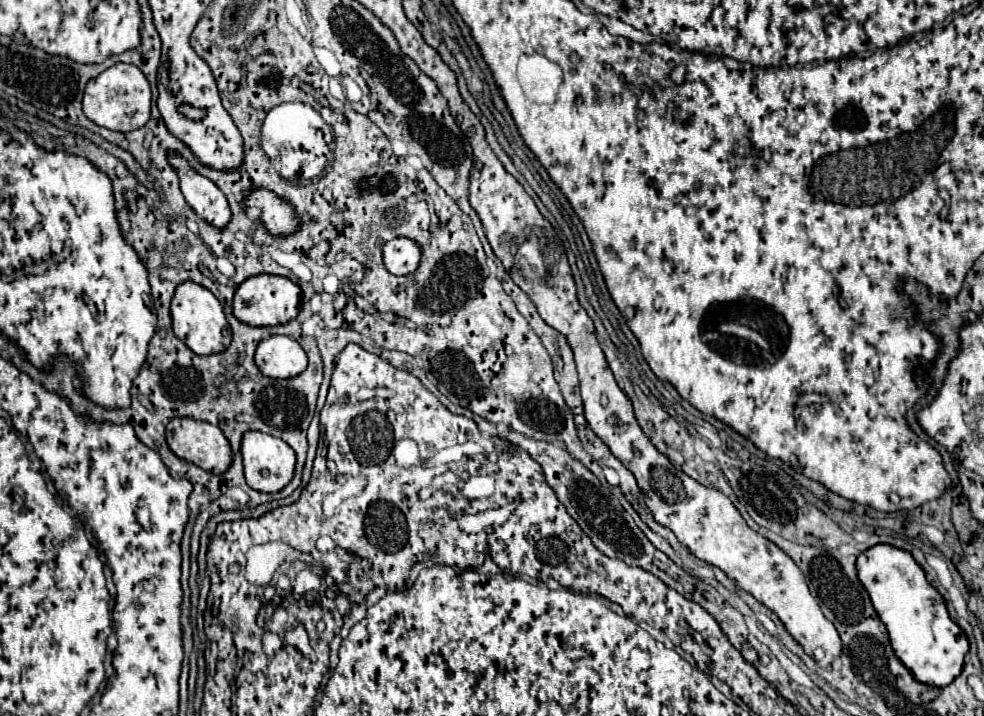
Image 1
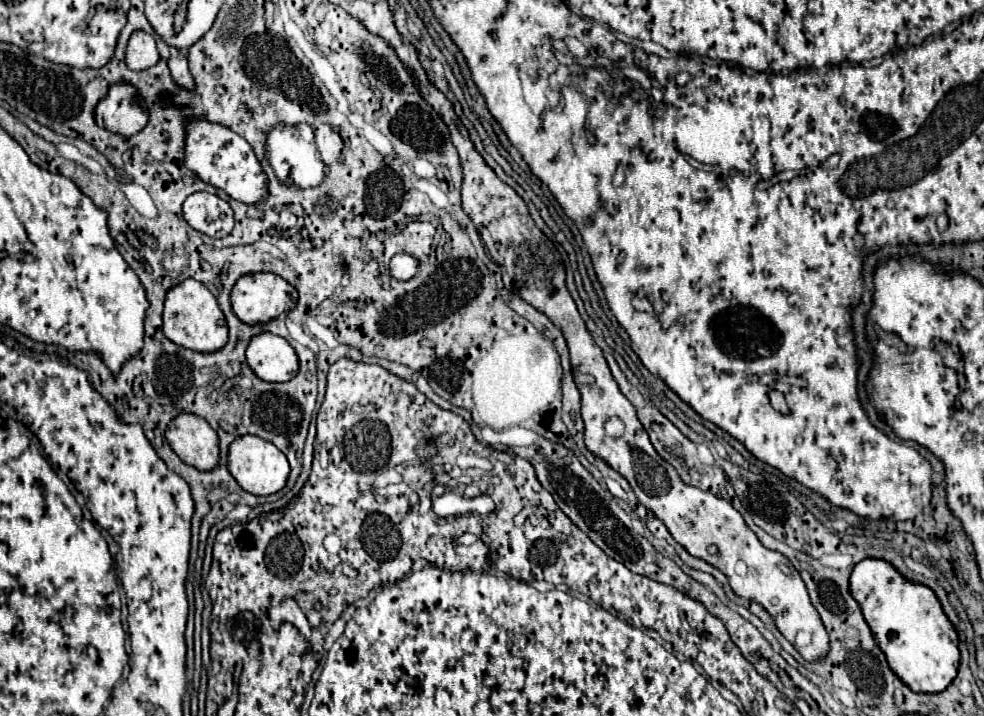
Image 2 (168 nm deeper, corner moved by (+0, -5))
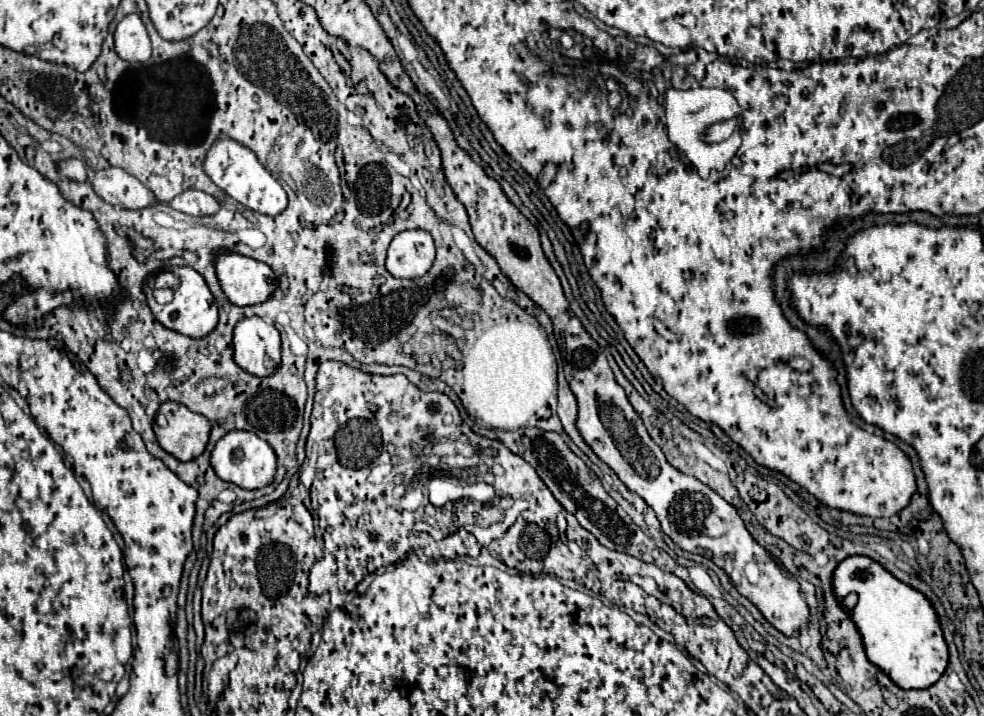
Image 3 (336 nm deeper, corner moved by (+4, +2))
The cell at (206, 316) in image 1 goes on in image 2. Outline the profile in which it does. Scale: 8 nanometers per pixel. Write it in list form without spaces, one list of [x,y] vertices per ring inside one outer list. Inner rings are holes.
[[[189,278],[167,292],[163,310],[163,334],[183,348],[207,354],[217,352],[227,344],[227,322],[215,296],[201,282]]]

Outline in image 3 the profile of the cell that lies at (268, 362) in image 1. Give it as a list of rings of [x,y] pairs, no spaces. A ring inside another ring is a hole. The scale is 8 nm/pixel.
[[[261,317],[241,319],[233,329],[233,359],[251,375],[271,375],[281,365],[281,339],[275,325]]]

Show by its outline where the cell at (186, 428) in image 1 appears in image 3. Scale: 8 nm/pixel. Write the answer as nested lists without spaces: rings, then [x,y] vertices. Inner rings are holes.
[[[175,401],[161,403],[157,414],[167,419],[167,427],[157,427],[155,421],[153,425],[157,441],[167,453],[179,461],[191,461],[205,451],[211,431],[209,419]]]

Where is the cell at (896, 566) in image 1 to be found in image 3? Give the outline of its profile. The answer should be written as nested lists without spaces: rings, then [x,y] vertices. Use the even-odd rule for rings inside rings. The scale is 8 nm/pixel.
[[[853,555],[841,561],[833,571],[831,583],[835,599],[855,623],[863,639],[867,659],[889,675],[895,685],[901,689],[927,689],[943,675],[949,663],[947,643],[943,639],[939,619],[923,593],[901,583],[877,561],[863,555]],[[849,593],[859,595],[853,609],[843,605],[843,599]]]

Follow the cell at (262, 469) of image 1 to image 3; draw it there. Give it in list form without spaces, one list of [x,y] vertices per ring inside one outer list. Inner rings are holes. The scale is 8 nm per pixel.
[[[229,431],[217,441],[211,453],[211,467],[215,469],[217,477],[235,483],[241,489],[259,489],[269,485],[275,477],[275,461],[277,457],[271,445],[267,445],[267,441],[249,431]]]

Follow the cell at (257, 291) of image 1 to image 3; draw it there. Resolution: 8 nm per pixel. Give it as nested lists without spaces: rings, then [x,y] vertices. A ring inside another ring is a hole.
[[[215,251],[215,271],[223,293],[233,305],[257,305],[277,289],[277,277],[269,265],[235,251]]]

